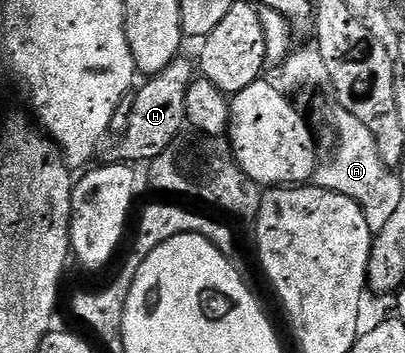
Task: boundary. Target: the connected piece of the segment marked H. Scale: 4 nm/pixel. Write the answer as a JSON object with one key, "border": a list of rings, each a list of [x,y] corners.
{"border":[[[176,57],[160,75],[150,76],[143,88],[135,91],[136,100],[129,113],[128,129],[118,136],[114,158],[128,165],[146,165],[181,134],[185,127],[185,93],[196,78],[197,67],[184,57]]]}

